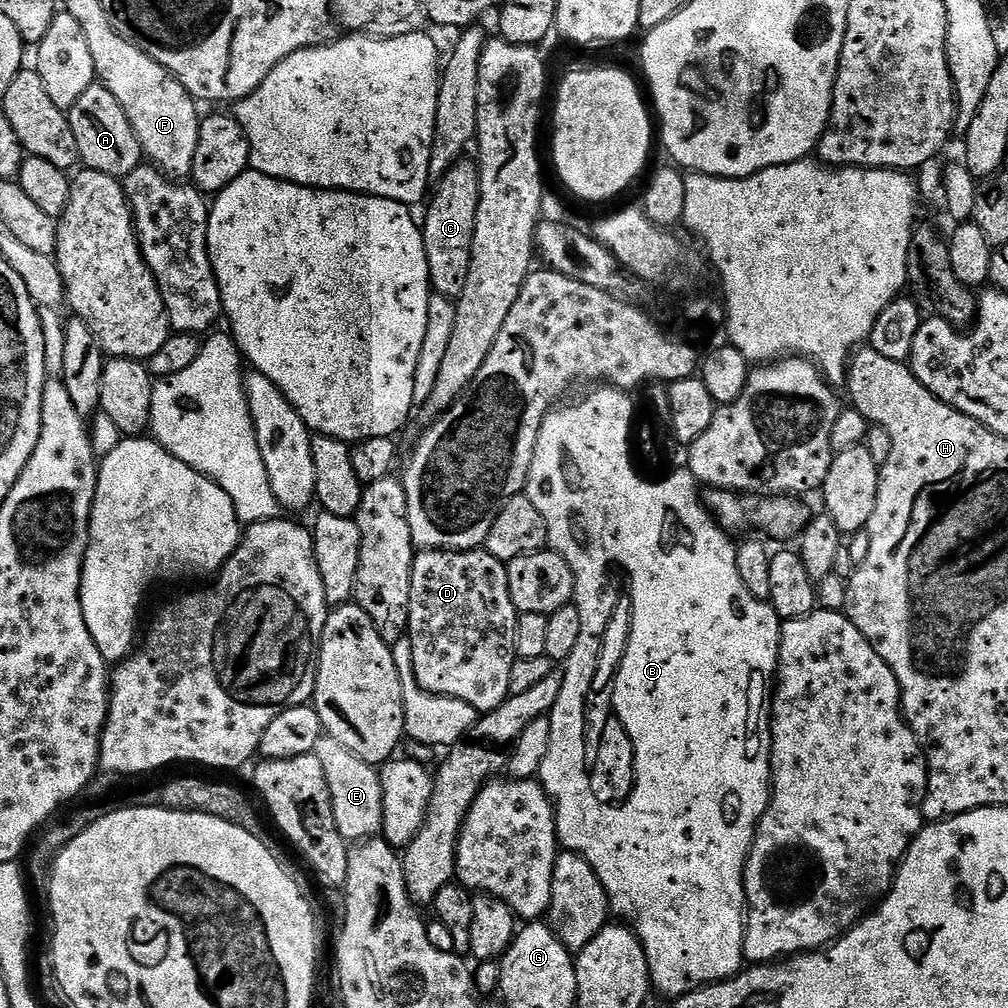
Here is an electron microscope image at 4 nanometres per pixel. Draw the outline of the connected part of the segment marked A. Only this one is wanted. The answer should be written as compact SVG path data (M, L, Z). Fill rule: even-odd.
M92 84L90 90L86 90L86 94L78 98L78 102L74 102L67 118L74 130L77 157L87 167L102 174L123 178L141 164L140 143L130 126L130 118L126 118L126 110L118 102L118 98L114 98L114 94L104 88L103 84Z

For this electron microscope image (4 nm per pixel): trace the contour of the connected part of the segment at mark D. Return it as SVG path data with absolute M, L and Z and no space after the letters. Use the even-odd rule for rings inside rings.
M483 547L466 548L457 550L454 548L426 548L417 551L414 558L414 566L410 574L410 614L408 615L407 640L413 648L414 677L420 690L432 695L449 696L452 699L468 703L479 714L494 710L502 706L509 698L510 670L514 670L514 662L518 659L516 655L516 622L518 613L514 602L510 598L510 582L508 581L508 566L505 561L494 558Z

